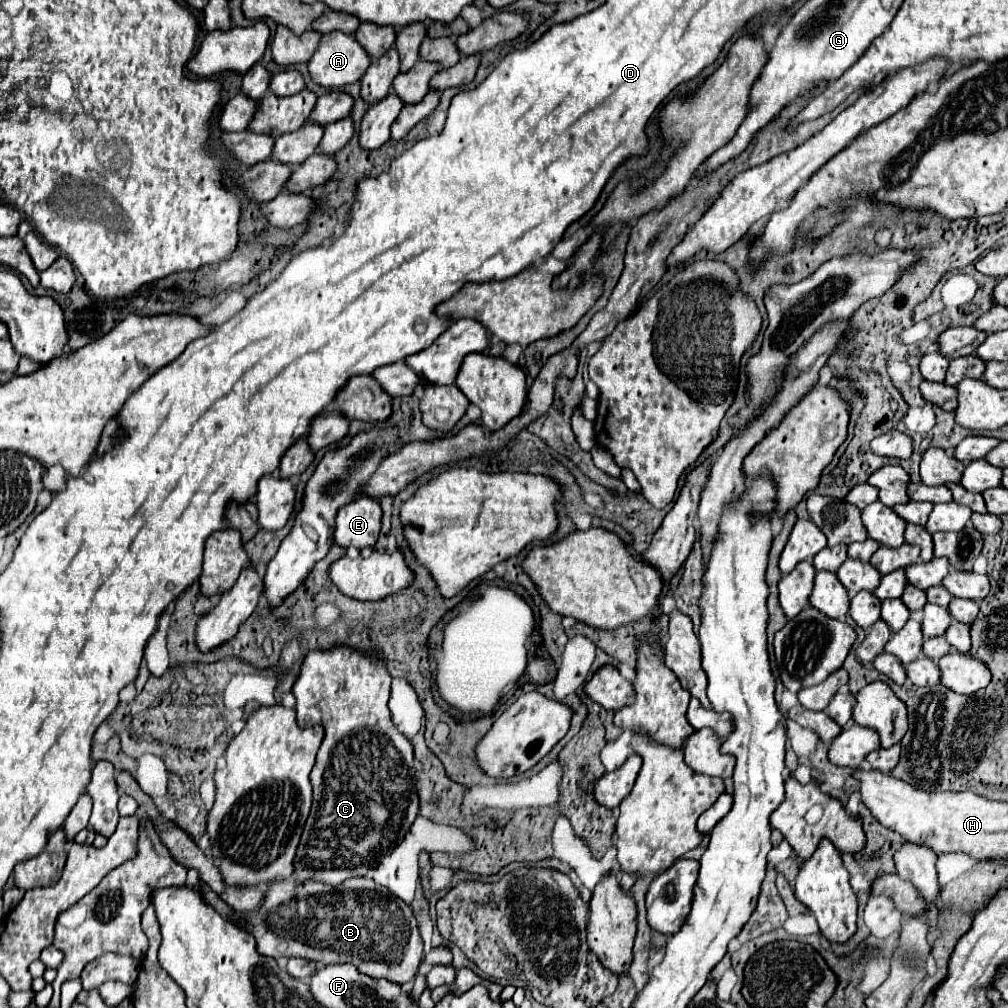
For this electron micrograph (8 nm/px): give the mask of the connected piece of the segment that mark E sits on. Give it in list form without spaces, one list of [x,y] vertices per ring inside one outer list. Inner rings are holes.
[[[361,495],[341,507],[335,519],[335,543],[343,547],[373,547],[381,531],[381,505],[377,499]]]

